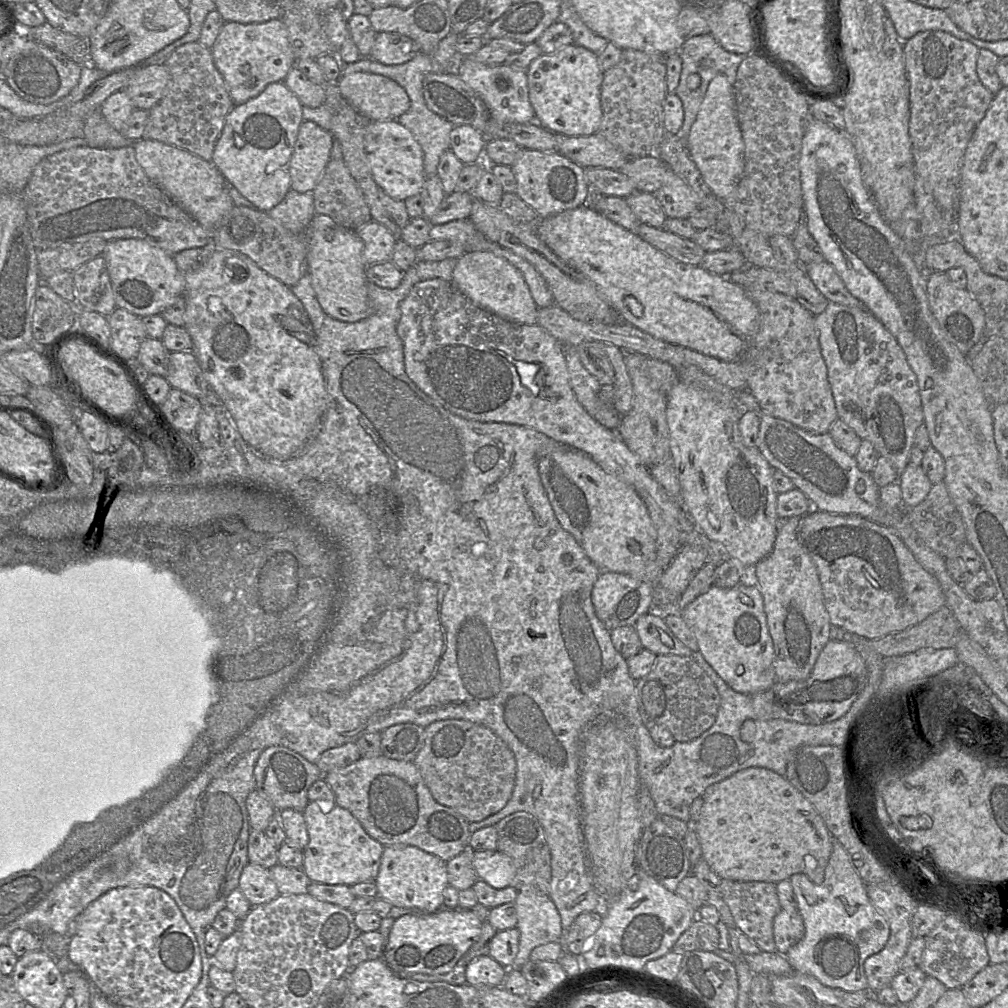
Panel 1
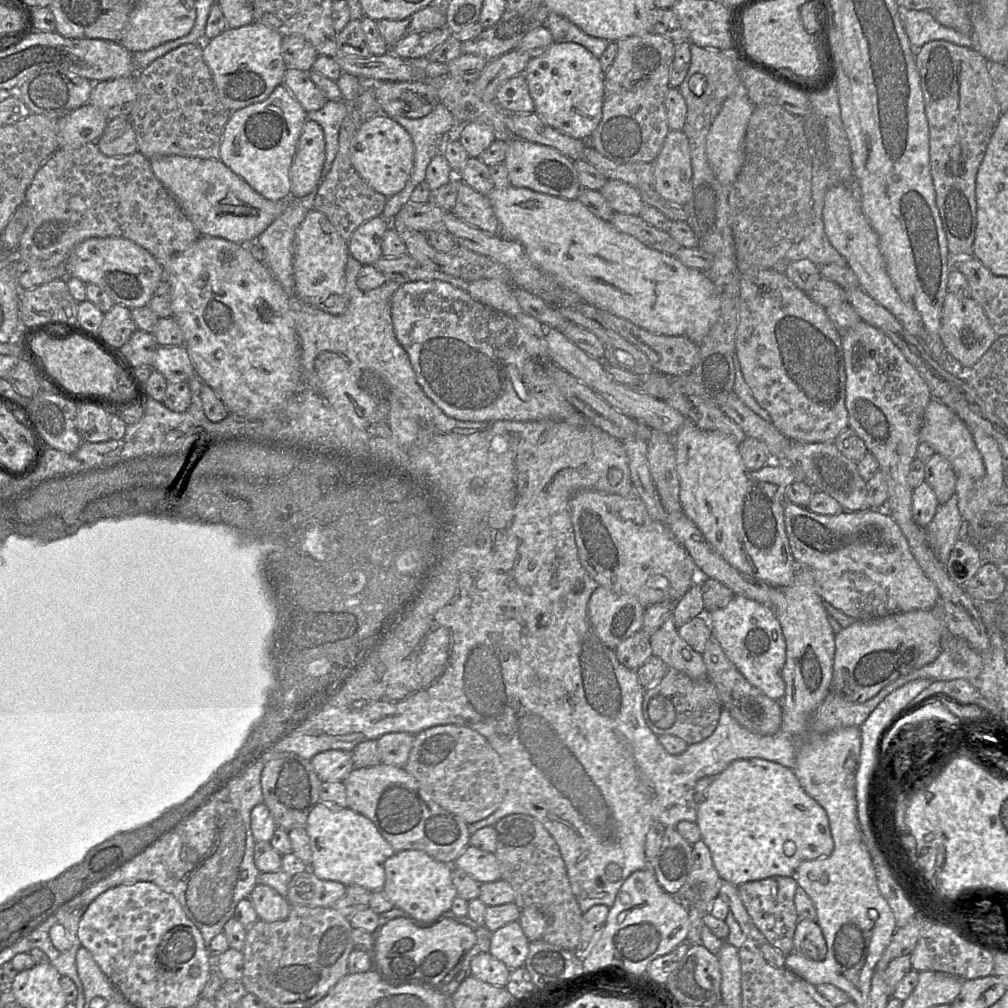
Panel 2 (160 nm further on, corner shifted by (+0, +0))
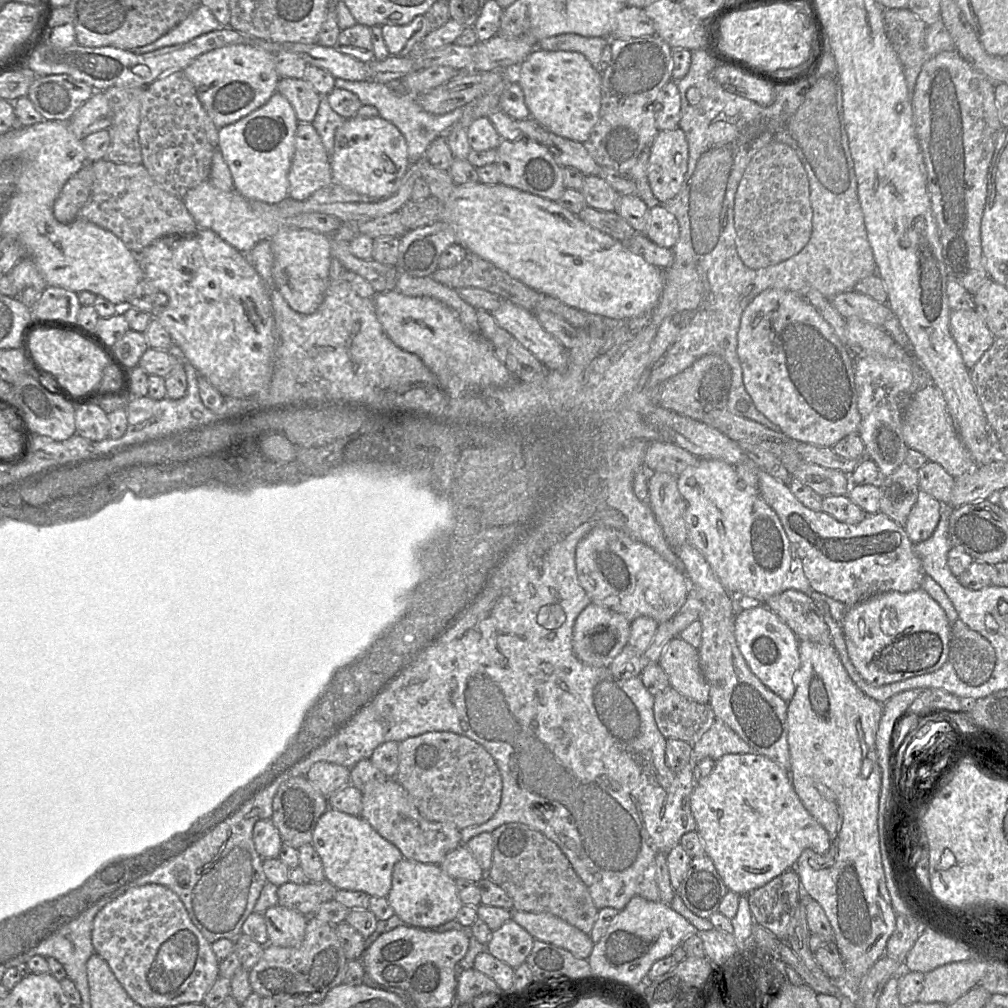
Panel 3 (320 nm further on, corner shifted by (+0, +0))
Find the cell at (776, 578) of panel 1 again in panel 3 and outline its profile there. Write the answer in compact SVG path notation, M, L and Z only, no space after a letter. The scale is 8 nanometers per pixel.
M799 640L800 667L793 676L795 694L787 707L788 746L791 760L790 780L792 786L809 814L822 825L829 834L830 848L824 854L818 854L812 849L805 849L794 865L794 871L799 875L803 890L816 900L833 928L835 942L845 966L844 978L841 981L843 994L855 994L860 986L860 980L865 976L874 963L885 954L886 944L896 928L896 914L892 908L891 897L887 890L884 875L879 836L878 836L878 808L881 790L881 769L877 762L876 734L883 713L883 704L865 695L851 680L842 665L833 645L824 645L807 640Z

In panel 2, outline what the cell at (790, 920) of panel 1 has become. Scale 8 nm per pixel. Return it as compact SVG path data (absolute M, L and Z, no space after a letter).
M800 919L797 923L792 952L812 960L821 961L827 953L827 945L822 930L816 921Z

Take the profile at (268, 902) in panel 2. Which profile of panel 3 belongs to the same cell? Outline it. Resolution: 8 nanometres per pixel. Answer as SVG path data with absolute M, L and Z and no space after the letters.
M279 904L268 908L263 916L269 944L281 947L301 944L305 936L307 916Z

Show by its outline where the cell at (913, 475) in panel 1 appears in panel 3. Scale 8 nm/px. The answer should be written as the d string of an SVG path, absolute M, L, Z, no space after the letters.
M920 490L904 526L912 543L928 539L937 527L943 506L928 493Z

